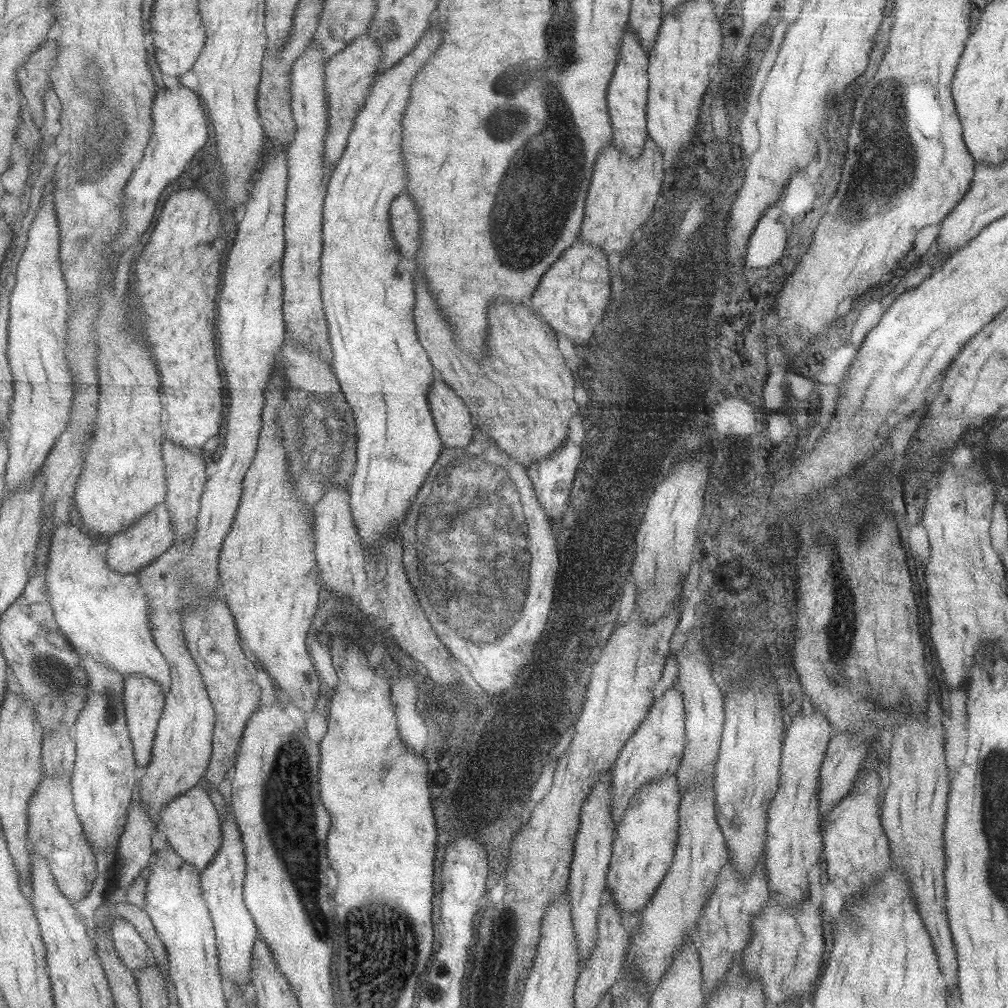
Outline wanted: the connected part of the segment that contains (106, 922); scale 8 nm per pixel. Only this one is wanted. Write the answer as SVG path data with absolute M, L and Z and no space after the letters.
M139 792L136 794L135 800L130 808L128 814L128 822L125 823L124 834L120 836L119 848L117 848L117 873L114 883L109 890L109 896L107 901L97 909L97 920L99 920L99 926L105 930L109 930L108 933L112 936L112 924L114 923L113 914L110 914L110 908L118 905L120 902L128 900L127 891L131 886L131 883L141 876L141 872L149 866L149 862L154 858L153 844L151 844L151 838L153 838L153 832L158 830L156 819L152 818L148 811L147 805L141 800Z

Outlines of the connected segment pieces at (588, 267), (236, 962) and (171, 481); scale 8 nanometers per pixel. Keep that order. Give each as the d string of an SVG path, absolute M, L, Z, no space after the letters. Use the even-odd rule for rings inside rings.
M582 238L569 248L564 255L556 260L555 264L543 275L540 286L536 288L532 296L532 310L540 316L551 328L556 332L569 337L576 344L586 344L589 336L593 334L591 330L603 320L603 310L609 302L609 274L607 274L607 258L605 253L599 248L595 248L593 244L585 242Z
M232 804L228 805L228 815L223 819L223 844L216 858L201 875L204 897L217 929L217 945L220 948L220 967L228 991L247 990L251 984L254 946L260 937L256 920L247 906L244 890L248 871L246 844L234 816ZM229 986L233 986L230 989Z
M164 440L164 461L168 475L168 504L173 522L176 526L175 545L182 545L192 539L202 509L202 496L210 476L207 476L206 459L198 452L181 446L176 442Z

